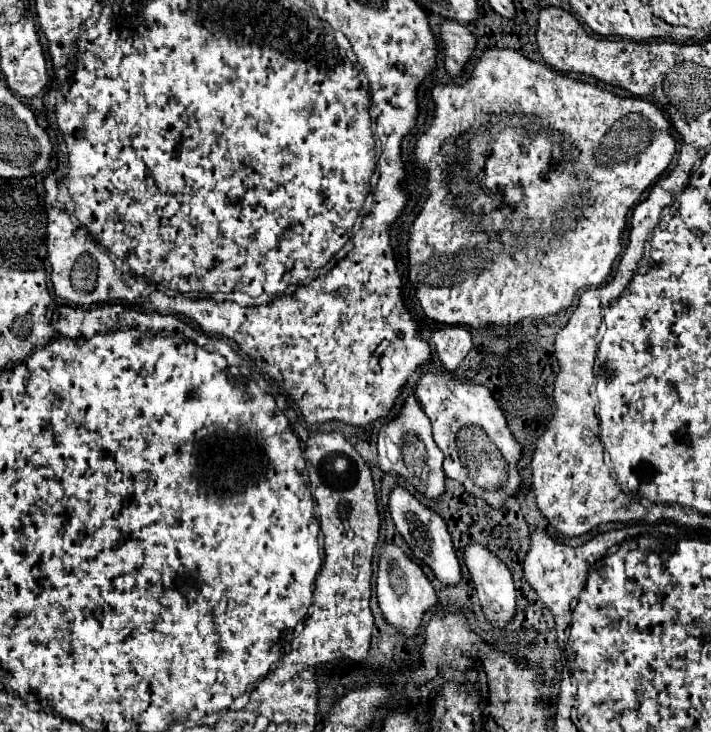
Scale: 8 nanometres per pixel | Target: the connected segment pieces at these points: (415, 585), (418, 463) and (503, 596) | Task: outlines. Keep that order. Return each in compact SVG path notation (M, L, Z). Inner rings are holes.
M386 542L380 550L378 574L376 574L376 596L378 596L378 604L380 604L384 618L390 624L398 626L408 636L416 634L424 612L436 604L434 588L430 580L426 578L426 574L422 572L422 568L414 564L400 546L390 544L390 542Z
M408 394L398 414L386 424L382 424L376 446L378 446L378 464L384 472L400 474L428 498L438 498L440 494L444 494L444 470L442 470L444 454L434 444L430 420L424 416L414 394Z
M472 542L464 548L464 564L472 576L474 588L478 592L478 598L480 598L480 604L482 604L482 610L484 610L488 622L496 628L504 628L516 612L516 588L514 588L510 570L506 568L506 564L502 564L498 560L496 554L492 554L486 546L476 544L476 542Z

